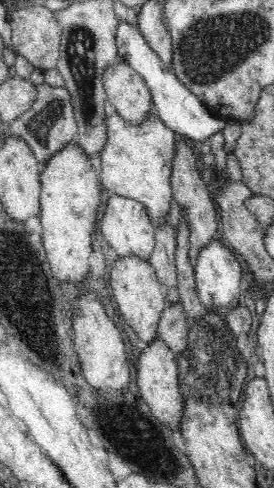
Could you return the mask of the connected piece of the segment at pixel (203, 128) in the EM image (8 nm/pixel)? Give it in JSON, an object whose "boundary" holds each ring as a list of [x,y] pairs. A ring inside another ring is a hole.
{"boundary":[[[119,21],[116,31],[118,57],[128,64],[146,81],[146,87],[152,94],[154,112],[175,133],[192,141],[206,141],[220,133],[226,127],[227,121],[210,114],[202,100],[192,94],[175,76],[160,56],[148,45],[144,36],[136,26]]]}

